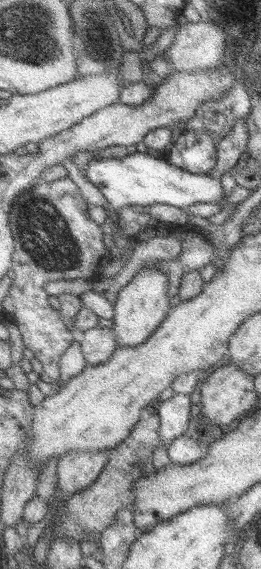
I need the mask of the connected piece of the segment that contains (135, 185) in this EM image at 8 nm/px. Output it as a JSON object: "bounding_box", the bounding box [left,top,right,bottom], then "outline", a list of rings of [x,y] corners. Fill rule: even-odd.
{"bounding_box":[84,153,225,217],"outline":[[[146,153],[126,154],[121,159],[94,158],[87,164],[84,176],[103,194],[112,217],[125,206],[165,204],[184,208],[192,204],[213,204],[225,196],[218,177],[192,174]]]}

